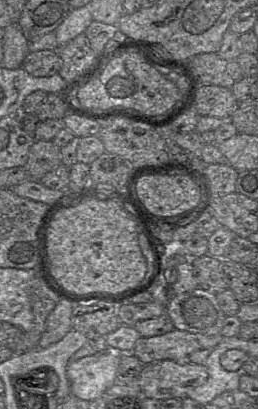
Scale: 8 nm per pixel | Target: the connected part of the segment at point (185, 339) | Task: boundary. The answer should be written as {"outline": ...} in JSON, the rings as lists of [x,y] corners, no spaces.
{"outline":[[[173,329],[157,336],[139,337],[132,353],[143,364],[159,360],[205,364],[221,339],[221,334],[204,335]]]}

